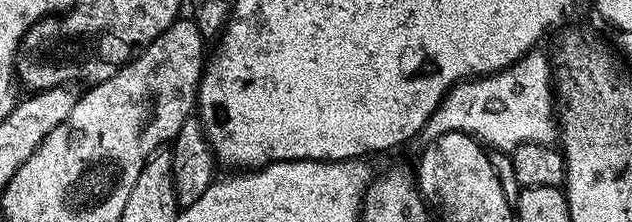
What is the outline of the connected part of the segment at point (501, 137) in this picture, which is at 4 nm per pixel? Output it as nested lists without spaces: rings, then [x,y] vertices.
[[[530,55],[498,73],[458,81],[435,106],[431,119],[421,128],[420,140],[428,143],[439,139],[439,135],[465,133],[493,151],[511,151],[530,143],[552,146],[559,137],[559,121],[555,116],[555,69],[548,60],[545,61],[540,61],[537,55]]]

